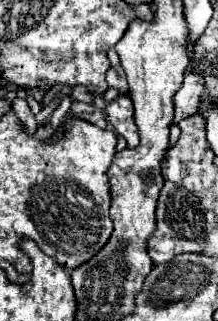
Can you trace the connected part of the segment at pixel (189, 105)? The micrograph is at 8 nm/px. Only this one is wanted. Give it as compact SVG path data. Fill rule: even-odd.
M192 66L186 70L186 78L182 88L178 90L178 94L174 96L174 120L172 124L178 124L180 120L198 114L200 110L200 94L202 94L202 78L198 78L198 74L192 72Z

